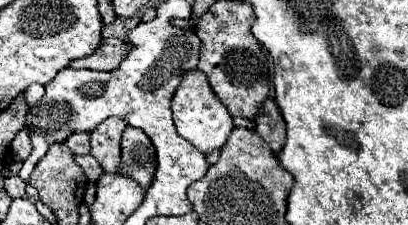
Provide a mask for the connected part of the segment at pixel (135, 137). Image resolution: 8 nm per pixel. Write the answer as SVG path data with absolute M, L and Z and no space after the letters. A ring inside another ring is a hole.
M127 126L121 138L121 174L137 180L143 188L149 188L155 168L157 158L151 140L143 130Z

